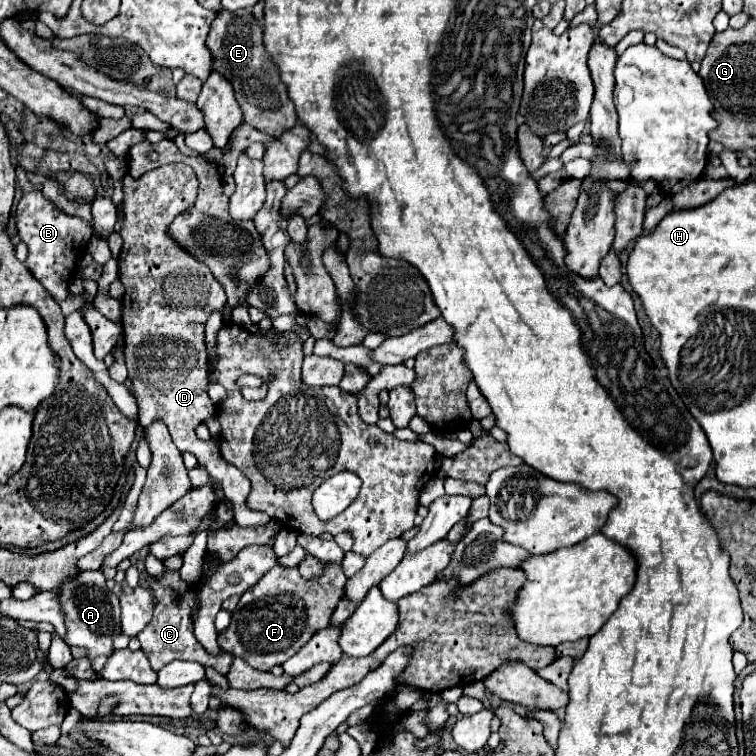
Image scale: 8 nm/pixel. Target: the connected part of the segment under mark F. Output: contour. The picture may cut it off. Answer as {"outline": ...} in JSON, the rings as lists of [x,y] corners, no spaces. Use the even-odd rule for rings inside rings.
{"outline":[[[328,563],[322,569],[320,577],[314,579],[304,579],[298,571],[298,567],[284,567],[284,565],[276,565],[274,569],[270,569],[254,587],[250,587],[238,601],[236,609],[232,611],[232,621],[228,625],[226,631],[222,631],[218,635],[218,645],[232,653],[242,657],[250,667],[260,669],[260,671],[270,671],[274,665],[282,665],[284,661],[288,661],[302,645],[306,645],[310,641],[310,637],[328,627],[332,613],[338,605],[338,601],[344,597],[342,591],[346,587],[346,575],[342,571],[340,565],[336,563]]]}

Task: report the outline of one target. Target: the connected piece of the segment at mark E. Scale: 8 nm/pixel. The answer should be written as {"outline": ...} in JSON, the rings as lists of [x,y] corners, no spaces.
{"outline":[[[222,9],[222,13],[216,15],[216,19],[212,21],[206,45],[214,55],[214,69],[220,71],[224,77],[228,75],[230,83],[236,89],[236,99],[244,111],[244,123],[272,137],[278,137],[284,131],[290,131],[290,127],[296,125],[298,117],[294,105],[290,103],[286,85],[280,79],[280,71],[270,59],[262,39],[264,31],[258,19],[248,9],[240,9],[234,13]]]}

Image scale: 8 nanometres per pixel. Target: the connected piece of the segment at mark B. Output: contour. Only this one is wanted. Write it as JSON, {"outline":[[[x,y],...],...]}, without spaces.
{"outline":[[[42,191],[26,193],[16,207],[16,227],[20,239],[28,245],[26,267],[46,287],[46,291],[60,303],[70,297],[70,281],[78,271],[78,263],[84,257],[84,249],[92,237],[92,227],[84,219],[58,211],[54,203],[46,203]]]}

